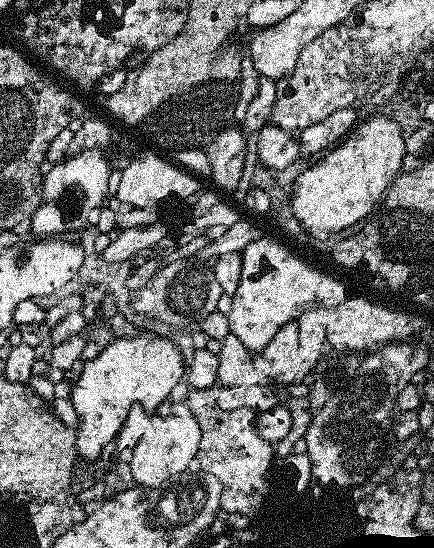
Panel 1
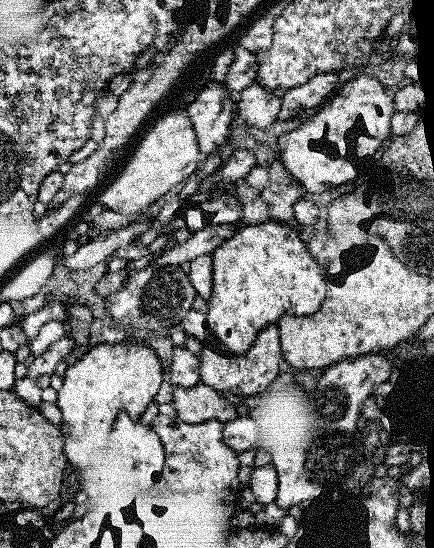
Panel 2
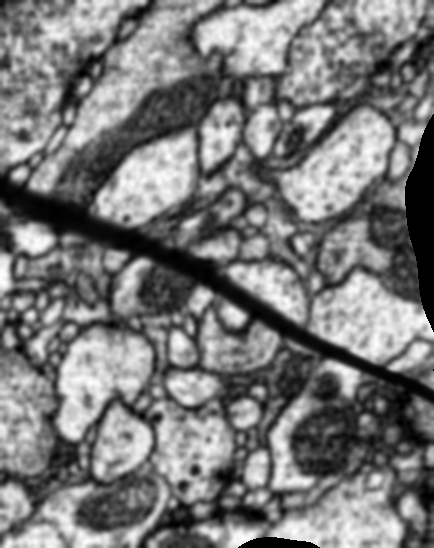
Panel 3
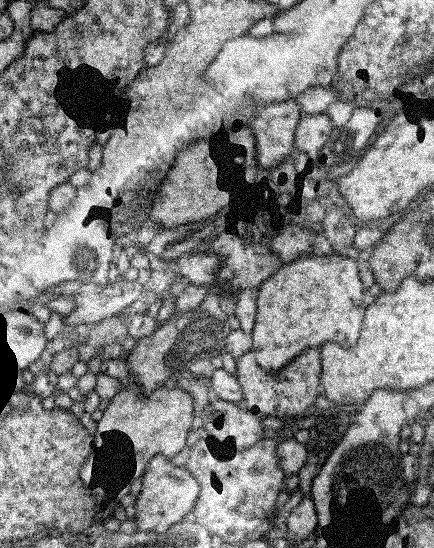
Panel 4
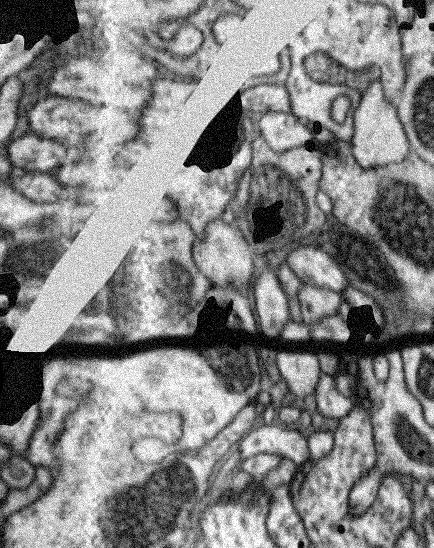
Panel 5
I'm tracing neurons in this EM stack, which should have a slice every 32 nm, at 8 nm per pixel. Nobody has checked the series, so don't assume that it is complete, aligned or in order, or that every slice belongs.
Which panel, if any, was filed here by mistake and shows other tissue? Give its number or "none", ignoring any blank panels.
5

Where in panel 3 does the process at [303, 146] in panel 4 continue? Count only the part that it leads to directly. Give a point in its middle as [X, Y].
[262, 129]

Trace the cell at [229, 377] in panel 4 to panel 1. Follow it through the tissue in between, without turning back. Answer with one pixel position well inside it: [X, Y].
[204, 374]

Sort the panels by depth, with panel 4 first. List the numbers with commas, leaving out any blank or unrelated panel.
4, 3, 2, 1

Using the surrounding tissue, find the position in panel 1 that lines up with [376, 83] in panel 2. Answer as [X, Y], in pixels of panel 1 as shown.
[393, 122]

